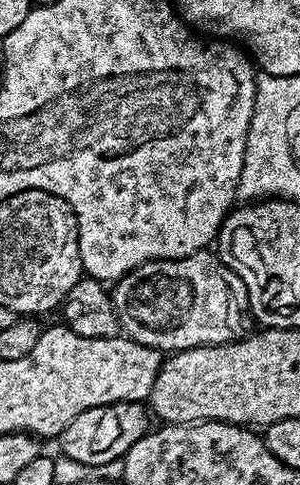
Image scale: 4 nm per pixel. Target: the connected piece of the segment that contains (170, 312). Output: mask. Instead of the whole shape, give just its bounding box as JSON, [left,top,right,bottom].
[110,250,234,354]

